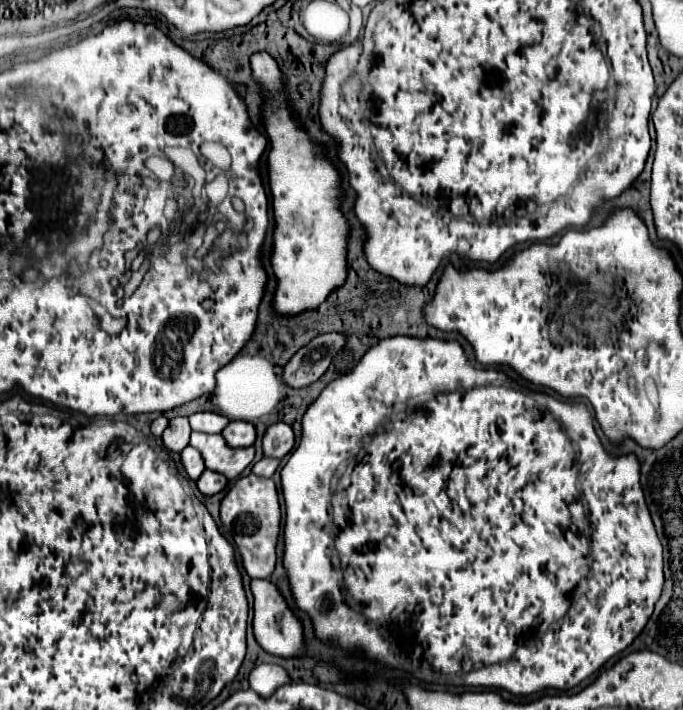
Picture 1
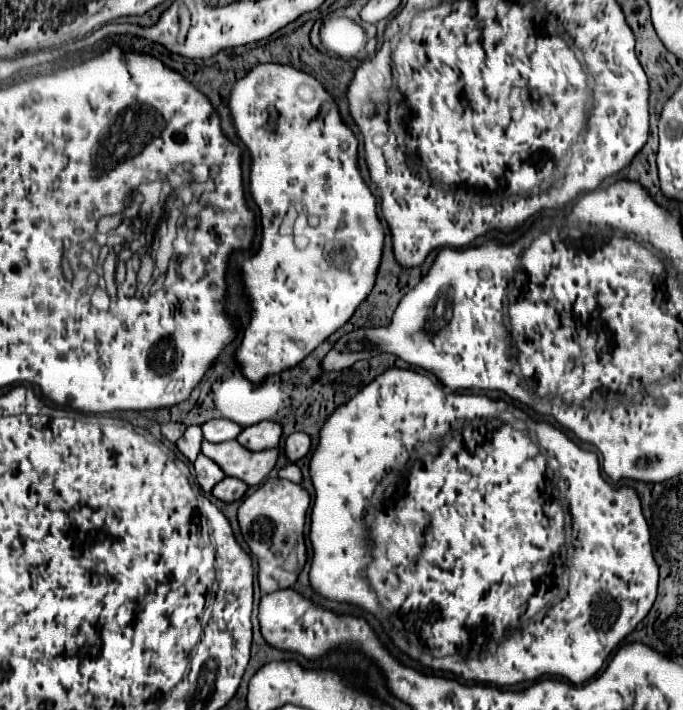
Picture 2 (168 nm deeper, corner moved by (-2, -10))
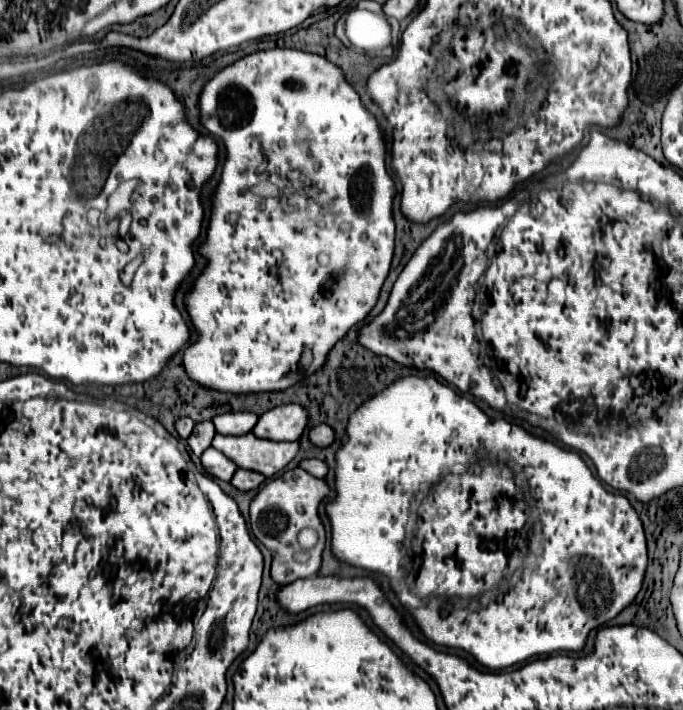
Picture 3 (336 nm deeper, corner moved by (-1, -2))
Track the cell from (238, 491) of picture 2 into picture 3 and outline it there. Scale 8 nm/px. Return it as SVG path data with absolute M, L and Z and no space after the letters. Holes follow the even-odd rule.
M238 470L232 478L232 484L234 488L238 490L256 490L262 482L266 480L266 476L258 474L258 472L252 472L252 470Z

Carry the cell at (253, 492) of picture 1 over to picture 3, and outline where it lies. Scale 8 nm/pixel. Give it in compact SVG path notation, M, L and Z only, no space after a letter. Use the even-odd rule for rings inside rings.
M294 468L294 470L288 470L286 474L282 474L280 478L268 482L252 500L250 528L252 528L254 536L268 550L274 552L272 578L278 584L292 584L300 578L312 578L320 572L322 552L324 552L324 544L326 544L326 530L324 530L318 508L320 508L322 500L328 496L328 492L330 492L330 488L324 478L316 478L316 476L310 476L302 468ZM302 528L314 528L314 530L318 530L318 536L320 536L318 544L314 548L306 550L306 558L298 556L304 552L298 544L298 532Z

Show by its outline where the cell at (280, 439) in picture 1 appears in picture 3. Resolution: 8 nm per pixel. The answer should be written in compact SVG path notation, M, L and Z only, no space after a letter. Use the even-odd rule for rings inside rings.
M318 424L316 428L310 430L310 440L320 448L330 446L334 442L334 438L336 438L336 434L334 434L334 430L328 428L328 424Z

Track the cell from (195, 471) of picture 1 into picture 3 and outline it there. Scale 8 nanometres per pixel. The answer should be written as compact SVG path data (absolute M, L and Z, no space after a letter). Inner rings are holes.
M208 448L208 450L202 454L200 460L202 460L202 466L204 466L214 478L218 478L218 480L230 482L232 476L234 476L234 472L238 470L238 466L236 466L230 458L226 458L222 452L218 452L216 448Z

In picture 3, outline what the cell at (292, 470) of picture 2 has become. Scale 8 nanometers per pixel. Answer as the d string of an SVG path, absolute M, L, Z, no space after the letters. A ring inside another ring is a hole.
M310 458L310 460L302 460L300 468L304 468L306 472L310 472L312 476L318 476L318 478L324 478L328 474L328 464L322 462L322 460L316 460L316 458Z

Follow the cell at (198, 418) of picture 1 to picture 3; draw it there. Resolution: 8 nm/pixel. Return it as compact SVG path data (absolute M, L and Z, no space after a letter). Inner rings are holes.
M228 412L228 414L216 416L212 422L214 422L218 434L240 436L240 434L252 432L252 428L258 422L258 416L254 412Z

